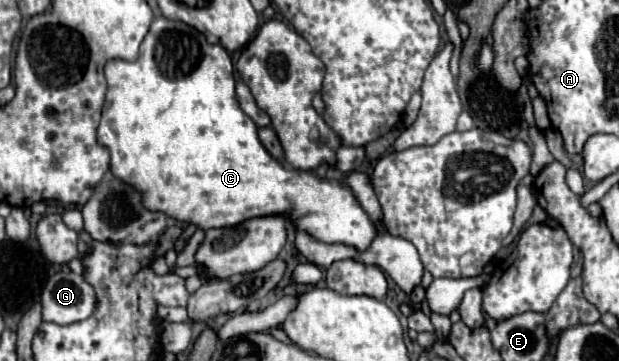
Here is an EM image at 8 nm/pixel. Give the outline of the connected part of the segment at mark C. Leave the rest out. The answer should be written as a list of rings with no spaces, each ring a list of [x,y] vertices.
[[[166,17],[154,19],[152,25],[150,25],[148,35],[144,37],[144,41],[140,45],[140,57],[136,61],[112,59],[112,61],[106,63],[104,73],[106,73],[108,93],[106,93],[106,103],[104,103],[104,109],[102,109],[102,121],[100,121],[100,127],[98,127],[98,143],[104,145],[110,151],[110,171],[120,181],[124,181],[126,185],[130,185],[132,189],[136,189],[142,195],[142,205],[146,205],[146,209],[166,213],[168,217],[174,217],[178,221],[194,223],[200,229],[230,227],[230,225],[238,225],[238,223],[242,223],[250,217],[286,213],[290,219],[296,221],[298,229],[308,231],[318,241],[346,243],[346,245],[354,245],[356,249],[366,249],[370,245],[370,241],[376,237],[376,229],[374,229],[372,221],[368,219],[364,209],[358,205],[358,201],[350,193],[350,189],[346,189],[340,181],[324,181],[324,179],[318,179],[316,175],[312,175],[308,171],[284,169],[282,163],[278,163],[274,157],[270,157],[270,153],[262,147],[262,143],[258,139],[258,127],[254,125],[254,121],[250,121],[250,117],[246,117],[246,113],[242,113],[242,109],[238,105],[238,99],[236,99],[236,93],[234,93],[236,81],[234,81],[234,67],[232,67],[230,55],[226,53],[226,49],[222,45],[208,45],[206,37],[200,31],[196,31],[194,27],[190,27],[182,21],[166,19]]]

